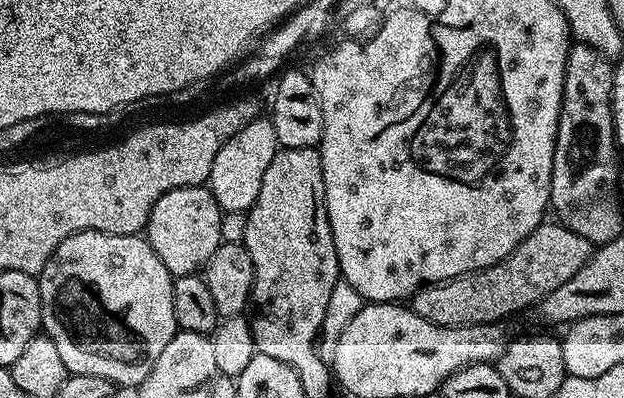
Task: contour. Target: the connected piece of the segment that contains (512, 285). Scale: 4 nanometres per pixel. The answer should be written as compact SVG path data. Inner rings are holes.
M546 220L535 228L535 232L523 239L523 241L509 253L508 258L504 258L499 264L488 266L477 271L476 274L464 274L458 278L452 278L450 282L433 282L429 286L424 286L421 290L416 290L411 299L411 309L423 320L431 320L431 324L440 326L483 326L486 324L497 324L508 314L513 314L516 310L525 310L536 307L538 302L547 296L547 292L555 292L559 284L567 284L583 264L592 256L595 246L588 242L583 236L579 236L574 230L557 220Z

